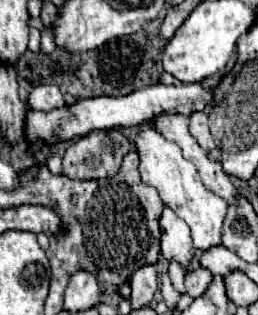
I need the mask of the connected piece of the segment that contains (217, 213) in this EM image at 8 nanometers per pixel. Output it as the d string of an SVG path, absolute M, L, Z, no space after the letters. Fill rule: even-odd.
M143 128L137 134L135 148L139 154L139 172L143 182L157 188L161 200L189 224L193 246L199 250L219 246L223 240L223 216L227 216L229 206L223 198L207 192L203 182L199 180L197 168L181 156L181 148L153 128Z

